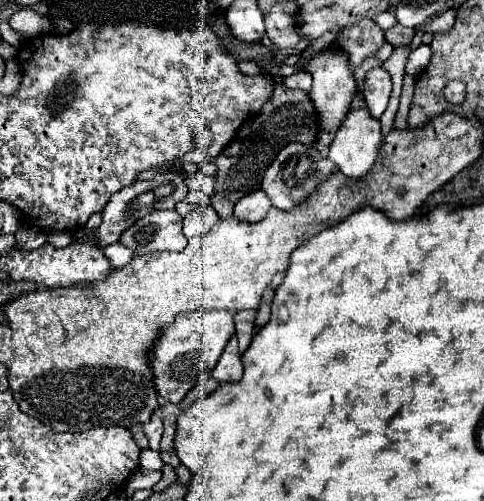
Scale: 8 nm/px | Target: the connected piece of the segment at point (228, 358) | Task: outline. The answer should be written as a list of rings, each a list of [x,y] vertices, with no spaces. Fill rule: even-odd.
[[[232,337],[228,341],[228,345],[224,347],[224,351],[218,359],[218,365],[212,371],[212,377],[220,383],[238,381],[238,377],[242,377],[242,361],[240,361],[240,351],[238,351],[236,337]]]

